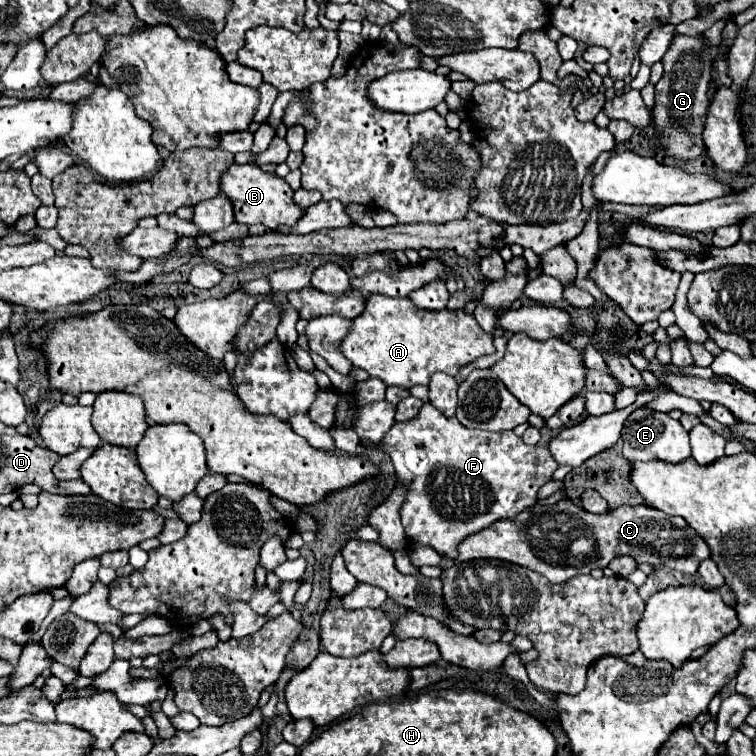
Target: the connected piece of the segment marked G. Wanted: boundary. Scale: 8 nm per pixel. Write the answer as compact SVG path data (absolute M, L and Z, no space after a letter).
M728 22L722 30L722 44L710 46L700 36L680 36L676 34L668 52L664 54L664 76L656 84L656 104L652 108L654 112L654 128L660 134L660 142L666 148L666 152L674 158L692 160L704 152L704 140L702 140L702 120L706 116L706 108L710 104L708 90L712 82L712 64L714 56L718 56L722 50L730 48L734 38L738 36L738 24Z

